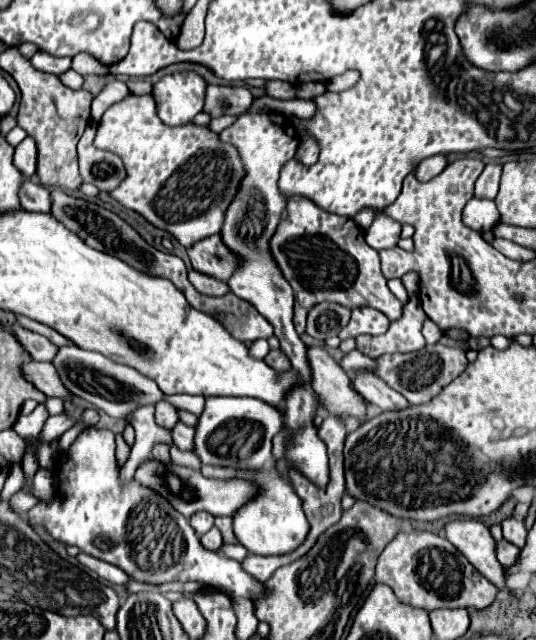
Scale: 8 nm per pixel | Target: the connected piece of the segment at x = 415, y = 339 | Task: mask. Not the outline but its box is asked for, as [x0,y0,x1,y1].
[356,296,428,358]

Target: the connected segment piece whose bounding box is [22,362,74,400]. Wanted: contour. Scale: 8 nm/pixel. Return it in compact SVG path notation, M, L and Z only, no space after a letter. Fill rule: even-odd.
M28 362L22 366L22 374L38 390L42 390L48 398L70 400L74 396L74 394L70 394L70 390L66 390L66 386L62 384L62 380L58 376L58 370L50 362Z

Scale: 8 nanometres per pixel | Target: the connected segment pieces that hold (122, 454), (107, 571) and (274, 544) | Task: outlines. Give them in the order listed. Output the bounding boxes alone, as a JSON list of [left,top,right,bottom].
[[116,434,130,464],[78,552,130,584],[202,466,310,556]]

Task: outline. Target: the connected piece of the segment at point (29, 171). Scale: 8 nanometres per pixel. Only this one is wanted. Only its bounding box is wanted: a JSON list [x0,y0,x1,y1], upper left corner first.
[14,136,36,178]

